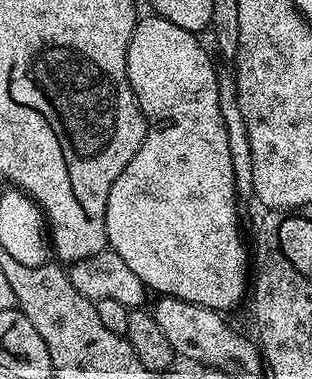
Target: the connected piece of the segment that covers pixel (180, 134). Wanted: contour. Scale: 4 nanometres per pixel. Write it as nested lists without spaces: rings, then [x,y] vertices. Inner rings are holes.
[[[143,16],[135,25],[134,34],[128,43],[128,59],[126,60],[130,86],[136,95],[138,106],[149,118],[146,138],[140,151],[136,151],[136,155],[132,155],[132,163],[128,163],[128,167],[124,167],[124,171],[120,171],[116,183],[112,183],[112,191],[108,195],[108,207],[106,208],[106,240],[109,248],[116,255],[120,255],[120,259],[124,259],[124,263],[128,263],[128,267],[132,267],[132,271],[136,271],[136,275],[140,275],[147,290],[154,292],[155,289],[155,294],[158,295],[179,297],[209,309],[227,311],[226,309],[232,308],[245,293],[246,296],[248,293],[248,273],[246,277],[248,245],[247,242],[246,245],[242,242],[242,233],[238,230],[240,198],[232,175],[232,154],[228,151],[228,131],[224,127],[224,119],[220,115],[220,93],[217,90],[218,69],[210,62],[205,47],[198,42],[201,40],[195,34],[184,31],[184,27],[176,27],[176,23],[163,17],[149,16]]]

